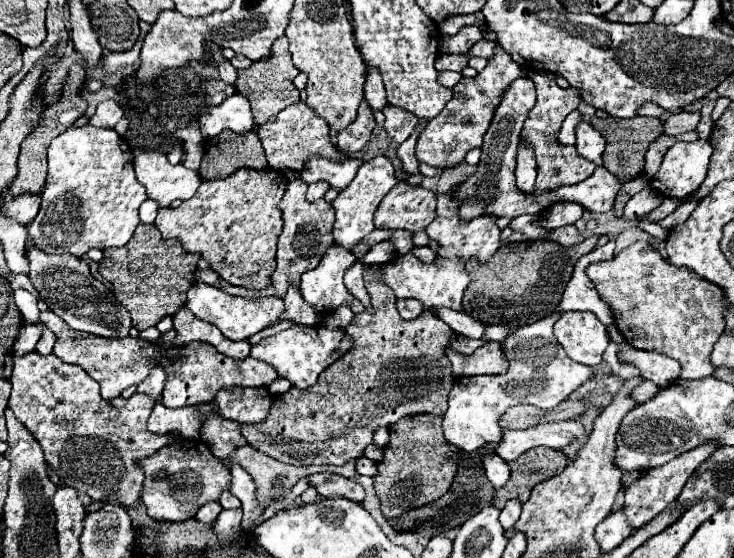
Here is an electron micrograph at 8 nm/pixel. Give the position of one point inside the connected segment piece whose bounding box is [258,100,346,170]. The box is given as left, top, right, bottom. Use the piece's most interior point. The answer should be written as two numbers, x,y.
288,138

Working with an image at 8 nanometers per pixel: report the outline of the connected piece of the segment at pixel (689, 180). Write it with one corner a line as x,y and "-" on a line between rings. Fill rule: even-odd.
708,140
676,142
664,156
664,162
650,186
662,196
688,198
706,178
712,148

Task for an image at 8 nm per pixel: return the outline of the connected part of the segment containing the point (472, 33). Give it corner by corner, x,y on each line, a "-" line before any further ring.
466,26
456,36
442,38
440,50
444,54
466,54
478,40
482,40
482,30
478,26

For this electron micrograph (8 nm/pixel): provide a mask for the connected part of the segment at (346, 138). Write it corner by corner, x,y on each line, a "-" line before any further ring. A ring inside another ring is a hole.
362,100
356,120
348,128
338,132
338,146
336,148
346,150
346,152
362,150
362,146
370,140
370,134
372,134
374,126
376,126
374,110
368,106
366,100

